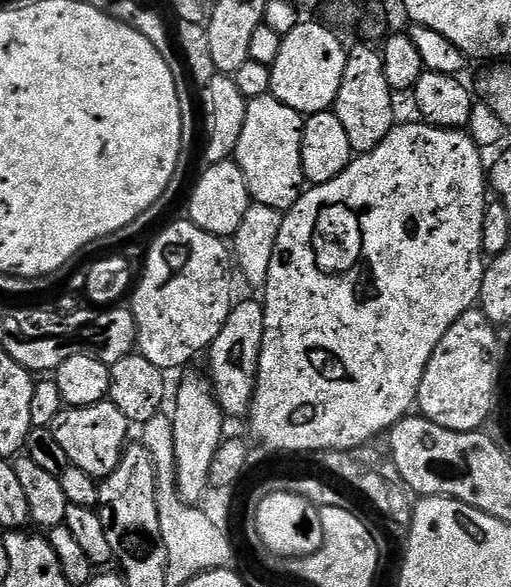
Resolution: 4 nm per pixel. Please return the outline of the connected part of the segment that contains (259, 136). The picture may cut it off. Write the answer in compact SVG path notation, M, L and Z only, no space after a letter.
M261 96L246 102L244 130L240 130L240 142L232 157L244 174L244 182L253 203L272 206L285 214L302 196L306 175L302 169L300 146L306 121L303 113L284 106L275 96Z

